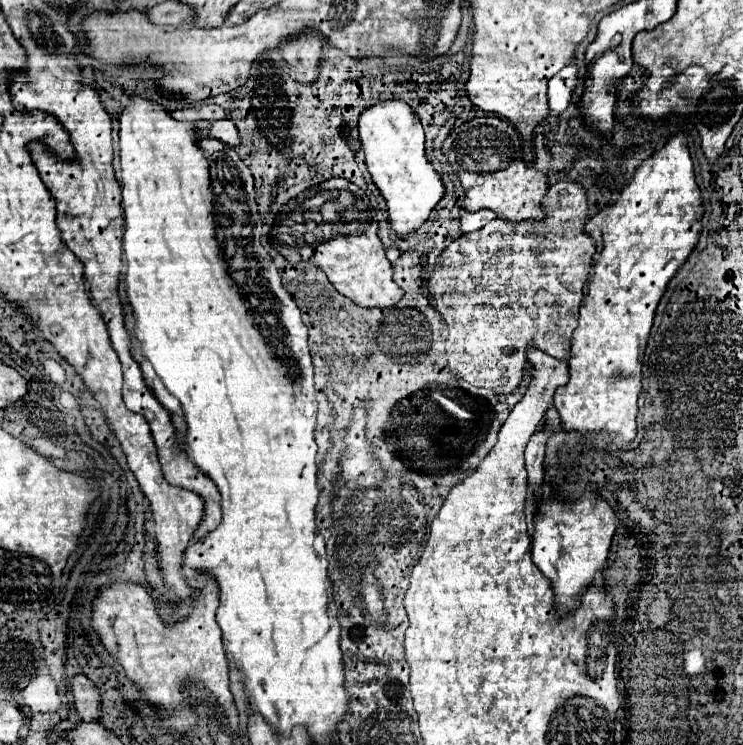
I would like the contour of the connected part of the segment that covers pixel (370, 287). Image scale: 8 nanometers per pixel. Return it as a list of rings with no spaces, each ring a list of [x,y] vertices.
[[[338,234],[332,238],[320,238],[314,246],[284,246],[284,250],[278,252],[290,262],[314,262],[326,272],[332,286],[358,306],[388,308],[394,306],[404,294],[404,290],[392,280],[394,270],[384,254],[378,234]]]

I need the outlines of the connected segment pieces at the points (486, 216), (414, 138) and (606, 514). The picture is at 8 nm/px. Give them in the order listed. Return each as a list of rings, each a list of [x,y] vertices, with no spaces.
[[[478,210],[478,212],[466,212],[462,214],[460,218],[460,232],[466,234],[466,232],[474,232],[474,230],[480,230],[486,222],[490,222],[492,218],[496,218],[494,212],[490,210]]]
[[[382,100],[380,104],[362,110],[358,130],[368,172],[386,198],[392,232],[404,236],[416,230],[444,196],[444,184],[424,154],[424,130],[420,118],[404,100]]]
[[[590,490],[576,504],[562,504],[556,498],[540,502],[534,522],[532,558],[540,572],[550,580],[554,592],[554,614],[566,618],[582,604],[582,594],[594,586],[608,566],[610,542],[616,532],[614,510]]]

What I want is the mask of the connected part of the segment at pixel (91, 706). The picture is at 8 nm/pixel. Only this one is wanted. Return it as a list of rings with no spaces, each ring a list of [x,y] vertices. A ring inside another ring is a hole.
[[[76,674],[76,676],[70,678],[70,692],[72,692],[72,698],[74,698],[76,714],[84,722],[100,718],[100,694],[98,694],[98,688],[84,674]]]

